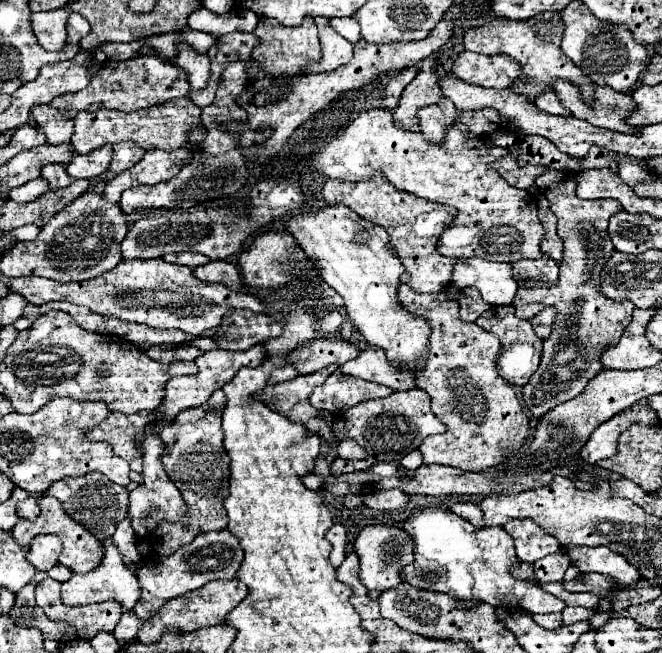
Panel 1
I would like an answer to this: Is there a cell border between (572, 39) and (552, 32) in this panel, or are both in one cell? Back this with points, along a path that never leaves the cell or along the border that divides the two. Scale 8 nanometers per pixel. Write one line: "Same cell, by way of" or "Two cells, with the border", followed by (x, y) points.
Two cells, with the border (561, 12), (561, 18), (564, 22), (564, 32), (561, 40), (562, 51), (572, 60), (572, 63), (576, 64), (576, 67), (582, 69), (588, 76)

